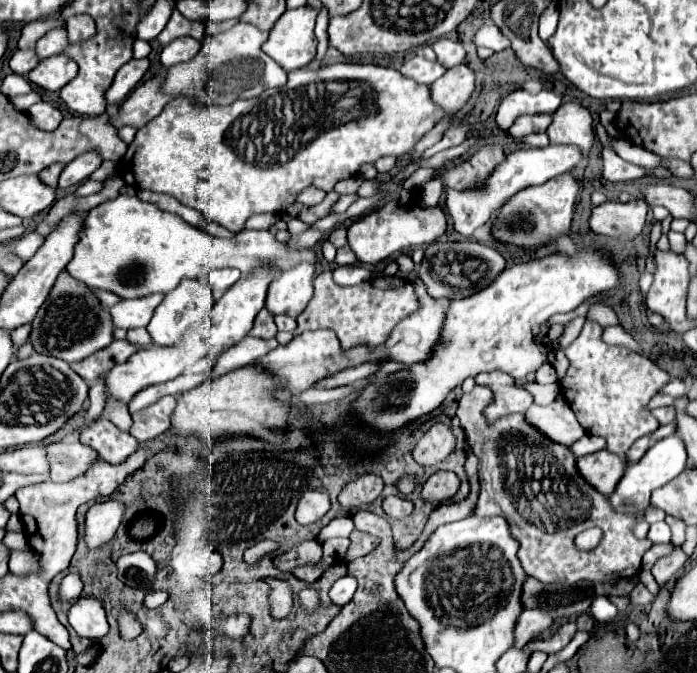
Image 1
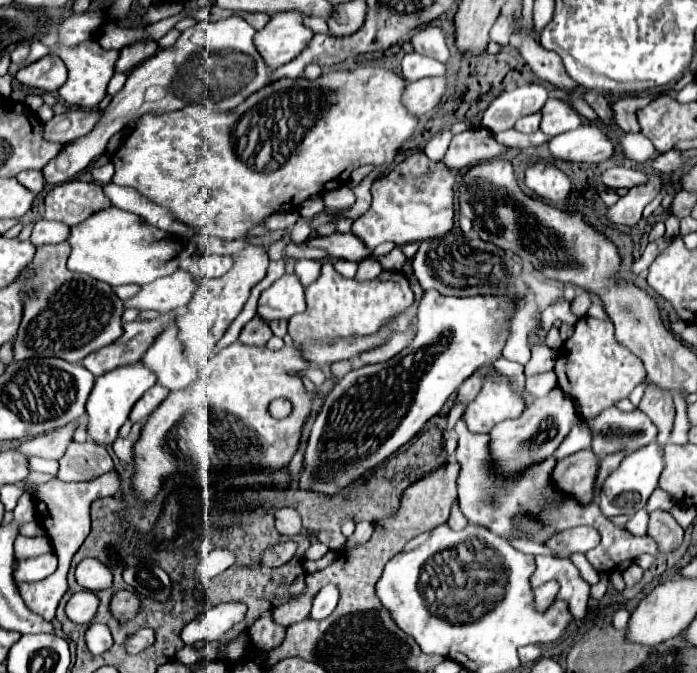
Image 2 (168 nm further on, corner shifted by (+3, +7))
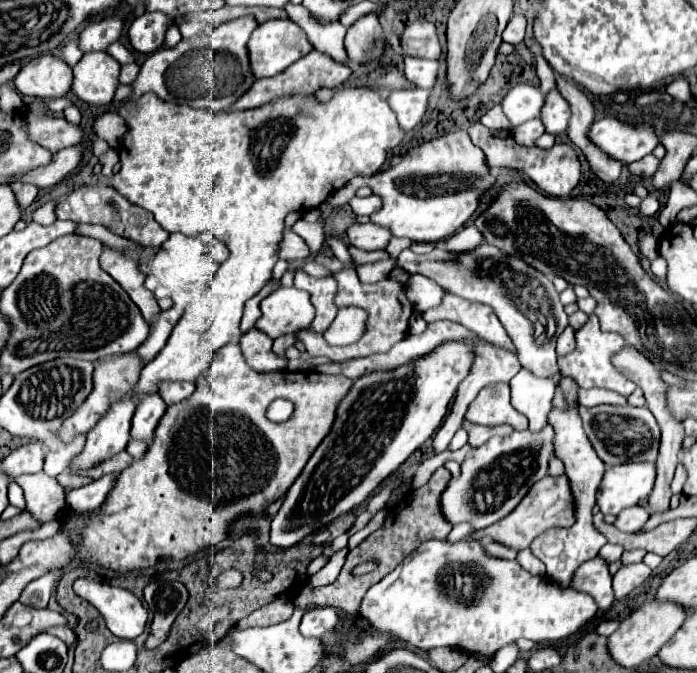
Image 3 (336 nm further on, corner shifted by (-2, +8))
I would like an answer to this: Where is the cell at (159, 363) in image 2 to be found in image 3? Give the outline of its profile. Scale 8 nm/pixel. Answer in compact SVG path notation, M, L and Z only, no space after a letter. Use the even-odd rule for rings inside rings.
M161 383L159 395L167 405L175 405L179 401L185 401L195 391L193 383Z

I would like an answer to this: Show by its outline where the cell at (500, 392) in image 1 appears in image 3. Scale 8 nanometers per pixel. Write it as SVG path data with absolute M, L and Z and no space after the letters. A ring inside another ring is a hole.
M495 383L487 389L479 391L479 397L469 405L467 419L477 425L485 427L497 427L497 425L511 425L517 431L527 429L527 417L517 413L513 405L509 403L509 385L507 383Z

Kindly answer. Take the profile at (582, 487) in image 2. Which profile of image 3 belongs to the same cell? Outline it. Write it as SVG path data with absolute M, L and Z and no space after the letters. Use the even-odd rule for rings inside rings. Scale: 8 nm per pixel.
M545 475L543 479L539 479L527 493L527 497L523 497L523 501L519 503L519 509L515 509L515 513L507 515L503 521L497 521L495 525L489 525L481 531L471 533L473 541L481 541L483 537L491 537L493 541L507 545L515 551L527 549L531 545L531 541L541 535L543 531L551 529L551 527L571 527L575 523L575 505L573 505L573 495L569 489L569 481L565 475L561 477L549 477Z

